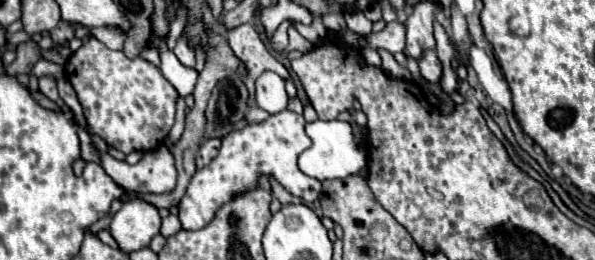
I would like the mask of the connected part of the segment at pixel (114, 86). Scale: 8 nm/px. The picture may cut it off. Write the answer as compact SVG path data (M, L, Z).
M90 37L70 55L64 75L72 83L86 117L86 131L102 137L110 147L132 153L160 147L174 125L176 89L148 61L128 59L122 51L110 51L104 43Z

